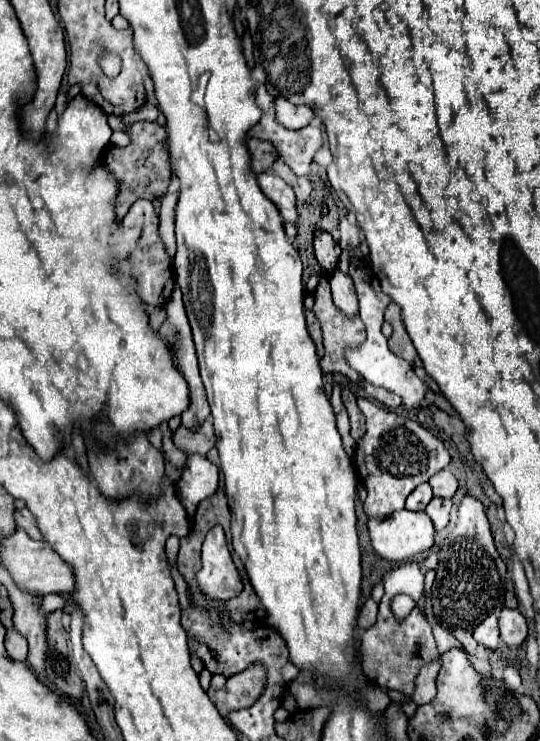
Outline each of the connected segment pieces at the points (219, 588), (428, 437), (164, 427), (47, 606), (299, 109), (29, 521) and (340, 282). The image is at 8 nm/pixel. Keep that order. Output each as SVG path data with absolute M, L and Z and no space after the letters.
M214 526L204 540L204 566L198 572L198 584L208 600L220 604L242 590L240 574L232 562L222 526Z
M358 398L358 406L366 416L366 434L356 444L354 454L358 476L368 490L364 512L368 516L386 516L402 510L406 496L416 486L428 482L436 472L446 468L450 464L450 454L446 446L418 422L386 410L368 398Z
M162 422L160 430L164 432L162 434L162 454L164 454L164 460L170 462L176 468L182 468L186 464L186 456L174 446L174 442L172 442L172 430L168 428L168 422Z
M48 594L44 596L44 602L42 602L42 610L46 612L54 612L54 610L62 610L66 606L66 596L60 596L60 594Z
M278 96L276 98L276 120L290 130L298 130L304 128L312 122L314 112L310 110L310 106L294 106L290 102L286 102L286 98Z
M22 508L22 510L16 512L16 524L18 524L18 528L26 530L26 532L30 534L30 538L42 540L42 532L40 532L40 528L36 526L36 518L34 518L34 514L30 514L28 508Z
M336 270L332 276L330 276L330 286L332 286L332 298L334 298L334 304L340 312L344 312L348 318L352 316L358 316L358 298L356 298L356 292L354 292L354 284L352 284L352 278L342 274L340 270Z

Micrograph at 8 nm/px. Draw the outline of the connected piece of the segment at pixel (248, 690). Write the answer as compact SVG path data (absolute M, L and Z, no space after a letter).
M252 666L242 674L234 674L226 680L226 686L216 690L210 686L208 696L214 700L222 718L228 718L230 712L252 706L262 694L266 684L266 672L262 666Z

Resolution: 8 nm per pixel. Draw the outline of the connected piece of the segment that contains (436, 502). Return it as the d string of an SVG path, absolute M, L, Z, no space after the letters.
M432 498L430 504L426 506L424 512L430 516L436 532L440 532L440 530L444 530L448 526L450 508L452 508L452 500L446 500L446 498Z

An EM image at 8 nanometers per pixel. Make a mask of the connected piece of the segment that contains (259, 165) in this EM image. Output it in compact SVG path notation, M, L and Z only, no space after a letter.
M246 140L246 146L248 146L248 152L252 156L252 172L254 174L268 170L272 166L272 162L276 160L276 150L270 146L270 142Z

